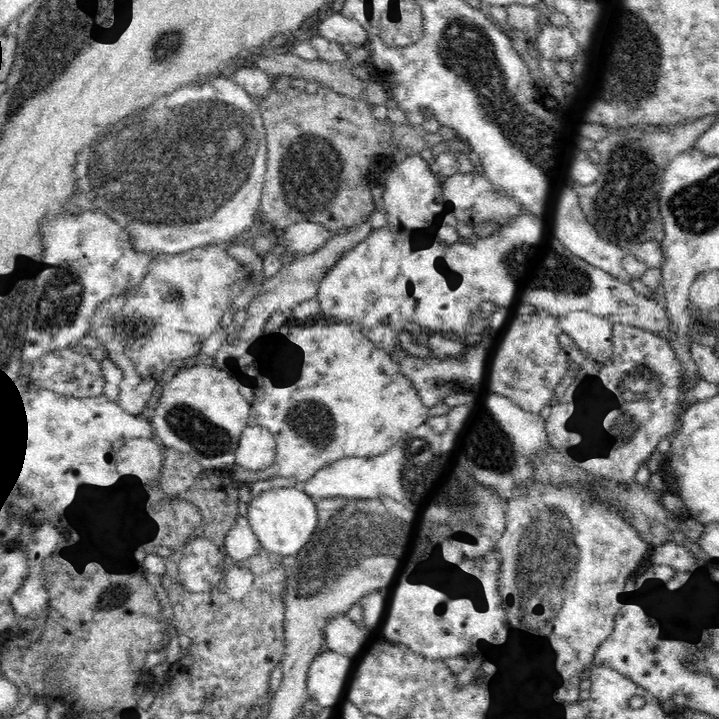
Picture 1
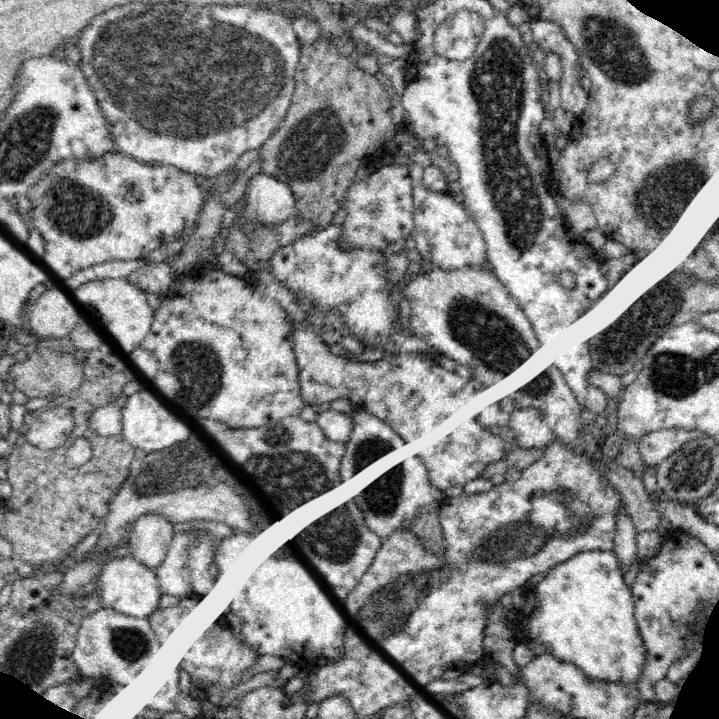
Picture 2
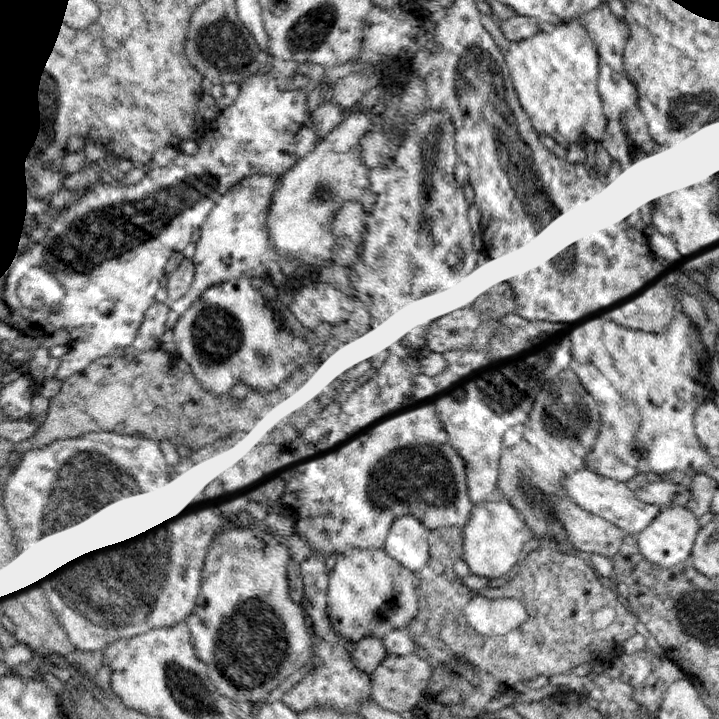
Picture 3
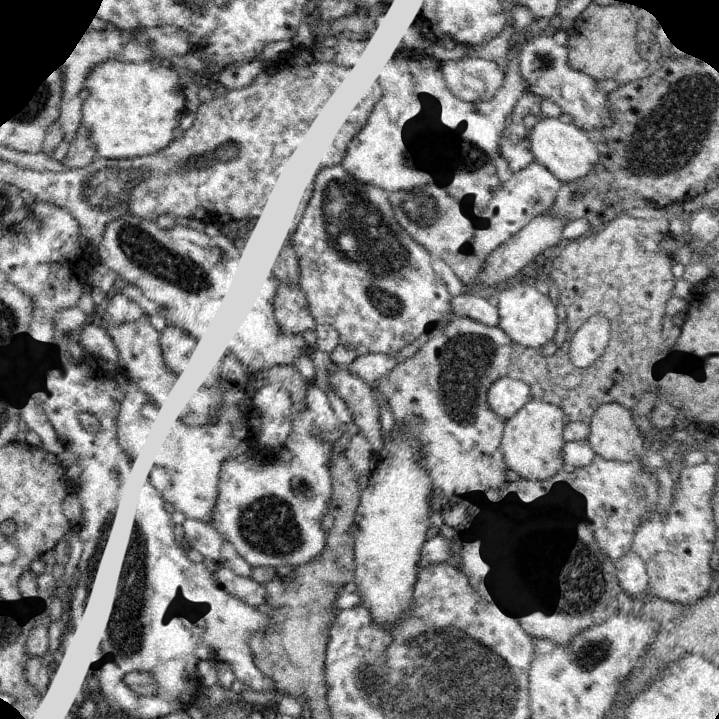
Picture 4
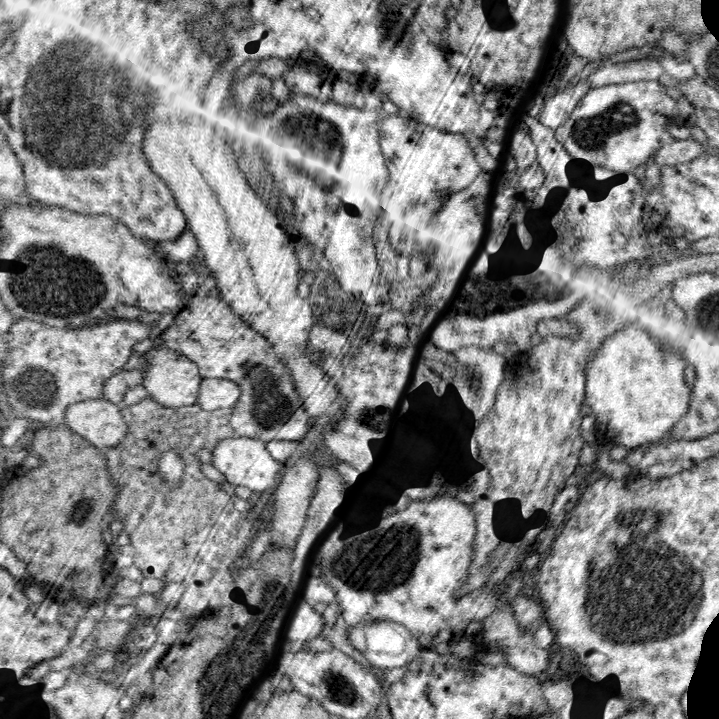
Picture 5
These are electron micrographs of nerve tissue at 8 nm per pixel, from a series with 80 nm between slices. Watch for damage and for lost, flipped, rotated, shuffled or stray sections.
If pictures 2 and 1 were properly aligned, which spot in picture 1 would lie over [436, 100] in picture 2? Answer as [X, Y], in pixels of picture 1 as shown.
[414, 87]

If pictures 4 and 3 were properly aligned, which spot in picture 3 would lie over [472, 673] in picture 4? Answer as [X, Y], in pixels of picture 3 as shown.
[130, 580]

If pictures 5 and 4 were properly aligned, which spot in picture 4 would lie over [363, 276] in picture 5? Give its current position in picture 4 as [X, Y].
[313, 419]

